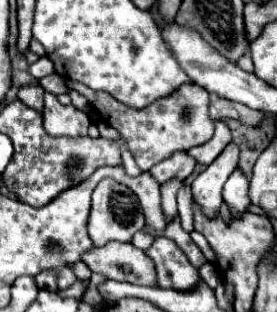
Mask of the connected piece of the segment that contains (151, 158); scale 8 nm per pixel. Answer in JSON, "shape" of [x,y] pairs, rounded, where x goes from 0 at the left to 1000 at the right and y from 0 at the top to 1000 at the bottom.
{"shape":[[[271,256],[235,263],[249,288],[278,288],[300,301],[329,346],[350,359],[357,385],[394,397],[430,423],[430,436],[451,449],[466,487],[480,494],[487,519],[509,545],[538,545],[567,519],[603,513],[632,487],[668,487],[690,468],[726,468],[769,436],[769,391],[755,378],[755,295],[726,276],[661,276],[646,301],[625,301],[617,314],[588,314],[588,327],[560,327],[531,340],[531,353],[473,353],[444,340],[437,327],[415,327],[401,301],[372,301],[350,288],[329,288]]]}

